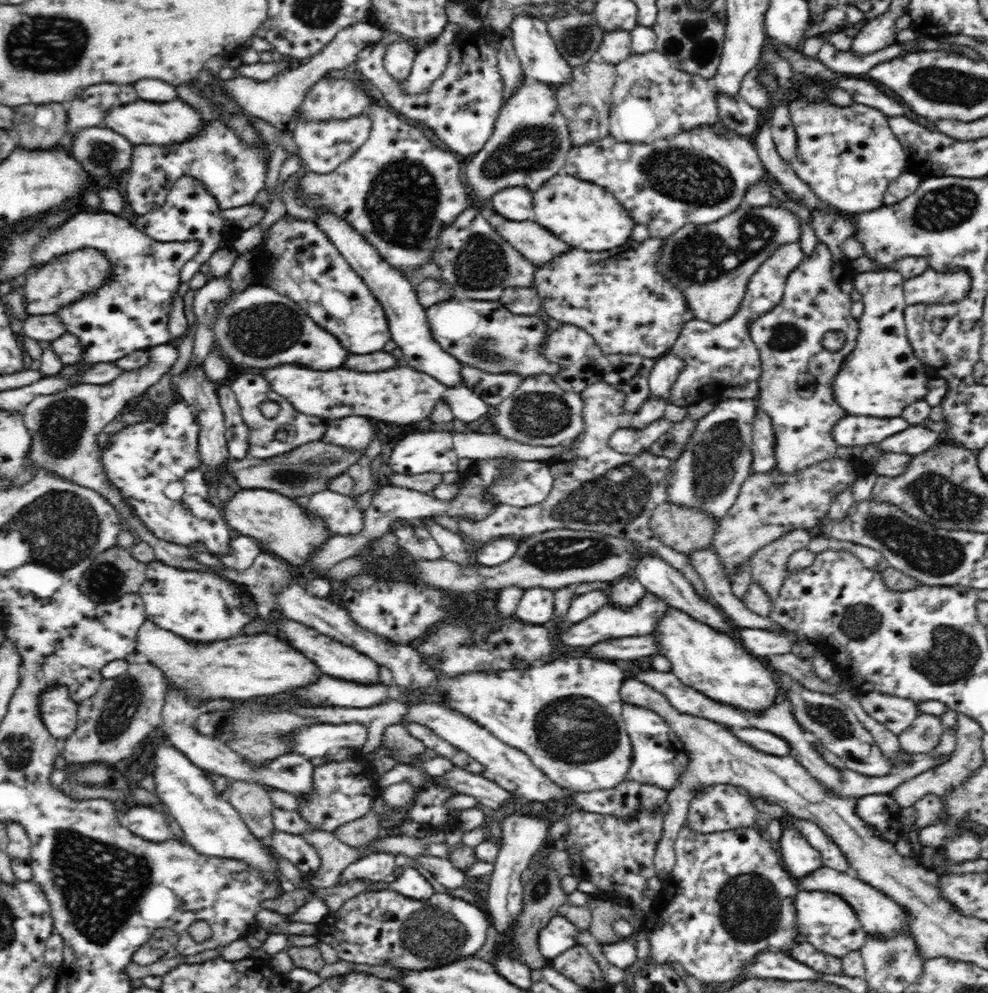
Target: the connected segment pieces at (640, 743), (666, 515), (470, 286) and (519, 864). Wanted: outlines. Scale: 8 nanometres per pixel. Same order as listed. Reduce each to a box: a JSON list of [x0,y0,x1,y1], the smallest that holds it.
[[622,704,690,794],[650,502,717,555],[432,206,534,301],[487,815,551,935]]

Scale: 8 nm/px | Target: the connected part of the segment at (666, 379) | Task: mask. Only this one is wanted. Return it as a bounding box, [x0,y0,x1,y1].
[649,353,685,401]

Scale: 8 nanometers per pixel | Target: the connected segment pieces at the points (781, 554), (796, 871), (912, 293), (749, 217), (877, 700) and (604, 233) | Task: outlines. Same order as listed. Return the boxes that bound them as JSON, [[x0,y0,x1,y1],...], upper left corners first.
[[752,530,812,603],[777,829,823,881],[903,267,970,305],[657,203,801,324],[858,693,918,735],[533,172,636,252]]

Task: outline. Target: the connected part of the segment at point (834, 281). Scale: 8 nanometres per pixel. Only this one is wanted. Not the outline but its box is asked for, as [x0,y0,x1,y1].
[748,243,859,473]

